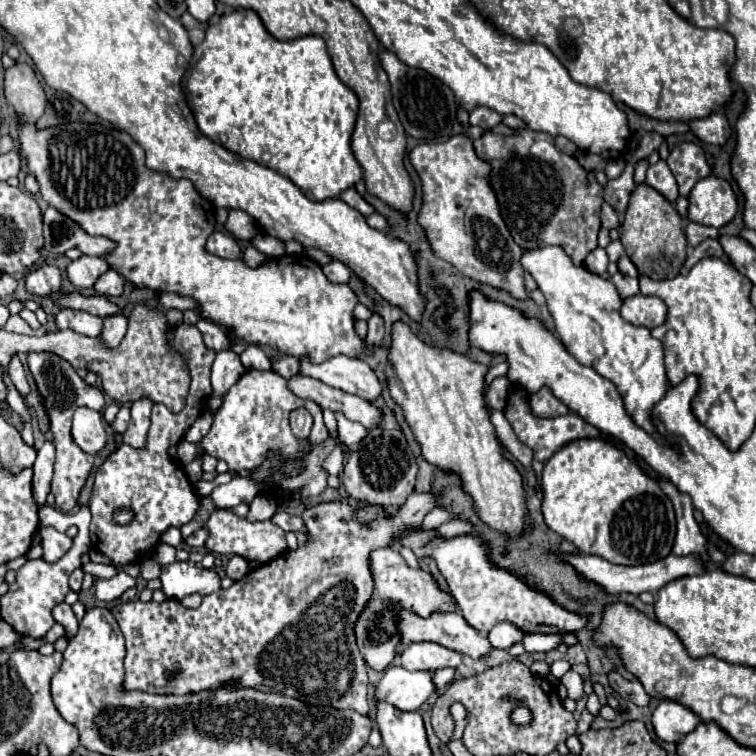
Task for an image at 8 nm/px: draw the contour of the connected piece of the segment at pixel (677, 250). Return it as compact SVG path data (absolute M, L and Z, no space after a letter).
M646 183L636 185L620 227L620 241L632 263L638 267L640 275L648 275L650 279L666 279L680 273L688 253L682 225L682 217L664 195L658 195L658 191Z

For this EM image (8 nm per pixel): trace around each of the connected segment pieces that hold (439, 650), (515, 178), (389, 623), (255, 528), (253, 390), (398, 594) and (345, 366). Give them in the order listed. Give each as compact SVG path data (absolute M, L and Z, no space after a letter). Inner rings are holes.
M412 643L400 653L400 659L408 671L436 671L442 667L458 667L462 655L438 643Z
M520 129L514 137L486 131L474 141L474 151L492 165L490 183L514 241L522 249L560 245L576 265L582 265L586 255L598 247L600 207L604 203L602 185L594 173L578 165L570 167L564 161L548 163L532 157L530 145L536 137L530 129Z
M372 599L366 605L356 623L356 641L360 653L372 669L382 671L390 665L400 637L396 633L394 615L386 603Z
M218 509L212 513L212 517L208 519L208 523L204 527L210 531L206 547L208 547L208 551L218 553L218 555L240 555L248 561L268 563L270 559L276 559L278 555L282 555L282 551L286 551L284 531L278 525L274 525L272 521L248 523L246 519L236 517L234 513L230 513L226 509Z
M250 369L226 393L222 407L214 415L212 429L200 441L200 447L208 455L216 459L224 459L230 471L240 471L240 469L256 469L268 457L270 451L280 449L284 455L298 455L308 451L312 445L324 441L326 437L328 437L328 429L322 421L322 409L314 401L306 401L290 393L286 387L286 379L280 377L276 371ZM298 407L306 407L314 417L314 427L308 441L298 441L288 425L290 411Z
M378 547L378 551L370 551L370 571L374 575L374 591L380 599L398 601L402 607L418 613L420 617L428 617L434 611L456 611L452 597L444 593L426 571L410 569L392 547Z
M346 355L332 357L320 365L300 359L300 373L314 377L330 387L354 393L366 401L376 401L382 395L382 383L372 367L362 359L350 359Z

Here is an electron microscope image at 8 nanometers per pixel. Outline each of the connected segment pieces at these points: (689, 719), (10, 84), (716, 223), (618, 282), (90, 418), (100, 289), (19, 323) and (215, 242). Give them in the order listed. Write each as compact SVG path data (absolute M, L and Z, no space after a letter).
M662 699L652 715L652 725L662 741L680 741L698 725L698 715L674 699Z
M16 63L6 69L4 91L8 105L12 107L14 115L20 117L20 121L34 123L42 115L46 95L34 69L28 63Z
M706 177L698 181L688 197L688 219L716 229L728 225L738 211L738 197L730 183L720 177Z
M616 273L612 277L612 283L616 285L616 289L618 289L622 299L628 299L628 297L634 297L634 295L640 293L638 291L638 279L632 279L632 277L624 275L624 273Z
M78 407L74 413L72 437L76 445L90 455L102 451L106 445L106 425L102 415L98 411L90 411L88 407Z
M108 269L104 275L98 277L98 281L94 283L94 289L96 289L96 293L100 293L100 295L118 297L118 295L122 295L124 279L122 279L114 269Z
M10 315L8 323L6 323L6 331L12 331L12 333L22 333L22 335L40 336L49 333L43 326L39 329L30 329L30 325L26 321L22 321L18 315Z
M216 231L208 237L206 249L208 249L208 253L218 255L222 259L238 259L242 255L238 241L232 235L222 233L222 231Z

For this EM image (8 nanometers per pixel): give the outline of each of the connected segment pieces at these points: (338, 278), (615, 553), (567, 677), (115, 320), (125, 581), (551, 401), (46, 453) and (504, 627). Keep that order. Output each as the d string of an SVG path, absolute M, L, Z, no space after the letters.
M340 261L326 263L322 267L322 271L332 283L348 283L348 279L350 279L350 269L344 263L340 263Z
M576 439L556 451L542 471L542 515L546 525L574 543L578 551L598 555L618 565L644 565L664 559L674 545L674 507L658 481L648 477L624 451L604 439Z
M572 669L568 671L568 673L564 673L562 675L562 685L566 687L566 691L568 691L568 697L570 699L580 699L580 695L582 695L582 687L584 687L584 681L582 681L582 677L578 675L578 673L574 673Z
M124 313L114 315L114 317L106 317L104 319L104 329L100 333L100 341L104 347L114 349L120 345L122 337L126 335L126 327L128 327L128 319Z
M120 571L116 577L112 577L112 579L96 579L96 583L94 583L94 589L96 589L96 597L100 599L100 601L104 601L104 603L112 603L112 601L116 601L128 587L132 587L132 585L136 585L136 581L128 575L128 573L124 573L124 571Z
M542 387L538 393L534 393L534 395L530 397L530 411L532 411L532 415L536 415L536 417L546 417L546 419L550 419L550 417L566 415L566 413L568 413L568 407L566 407L562 401L558 401L558 399L550 393L550 389Z
M44 441L34 461L34 479L32 479L32 493L40 507L46 505L46 495L50 493L52 481L52 467L54 467L54 445L52 441Z
M496 623L494 629L488 633L488 641L492 643L492 647L498 649L508 649L510 645L522 641L524 633L518 631L518 627L514 627L512 623Z

